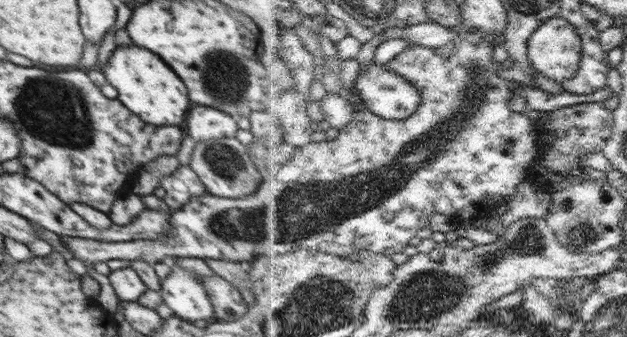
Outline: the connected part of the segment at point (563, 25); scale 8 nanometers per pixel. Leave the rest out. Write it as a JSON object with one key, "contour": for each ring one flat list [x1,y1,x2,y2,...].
{"contour":[[564,17,546,22,529,41,530,57,538,72,562,83,572,80,581,71,583,60,583,39,577,27]]}

